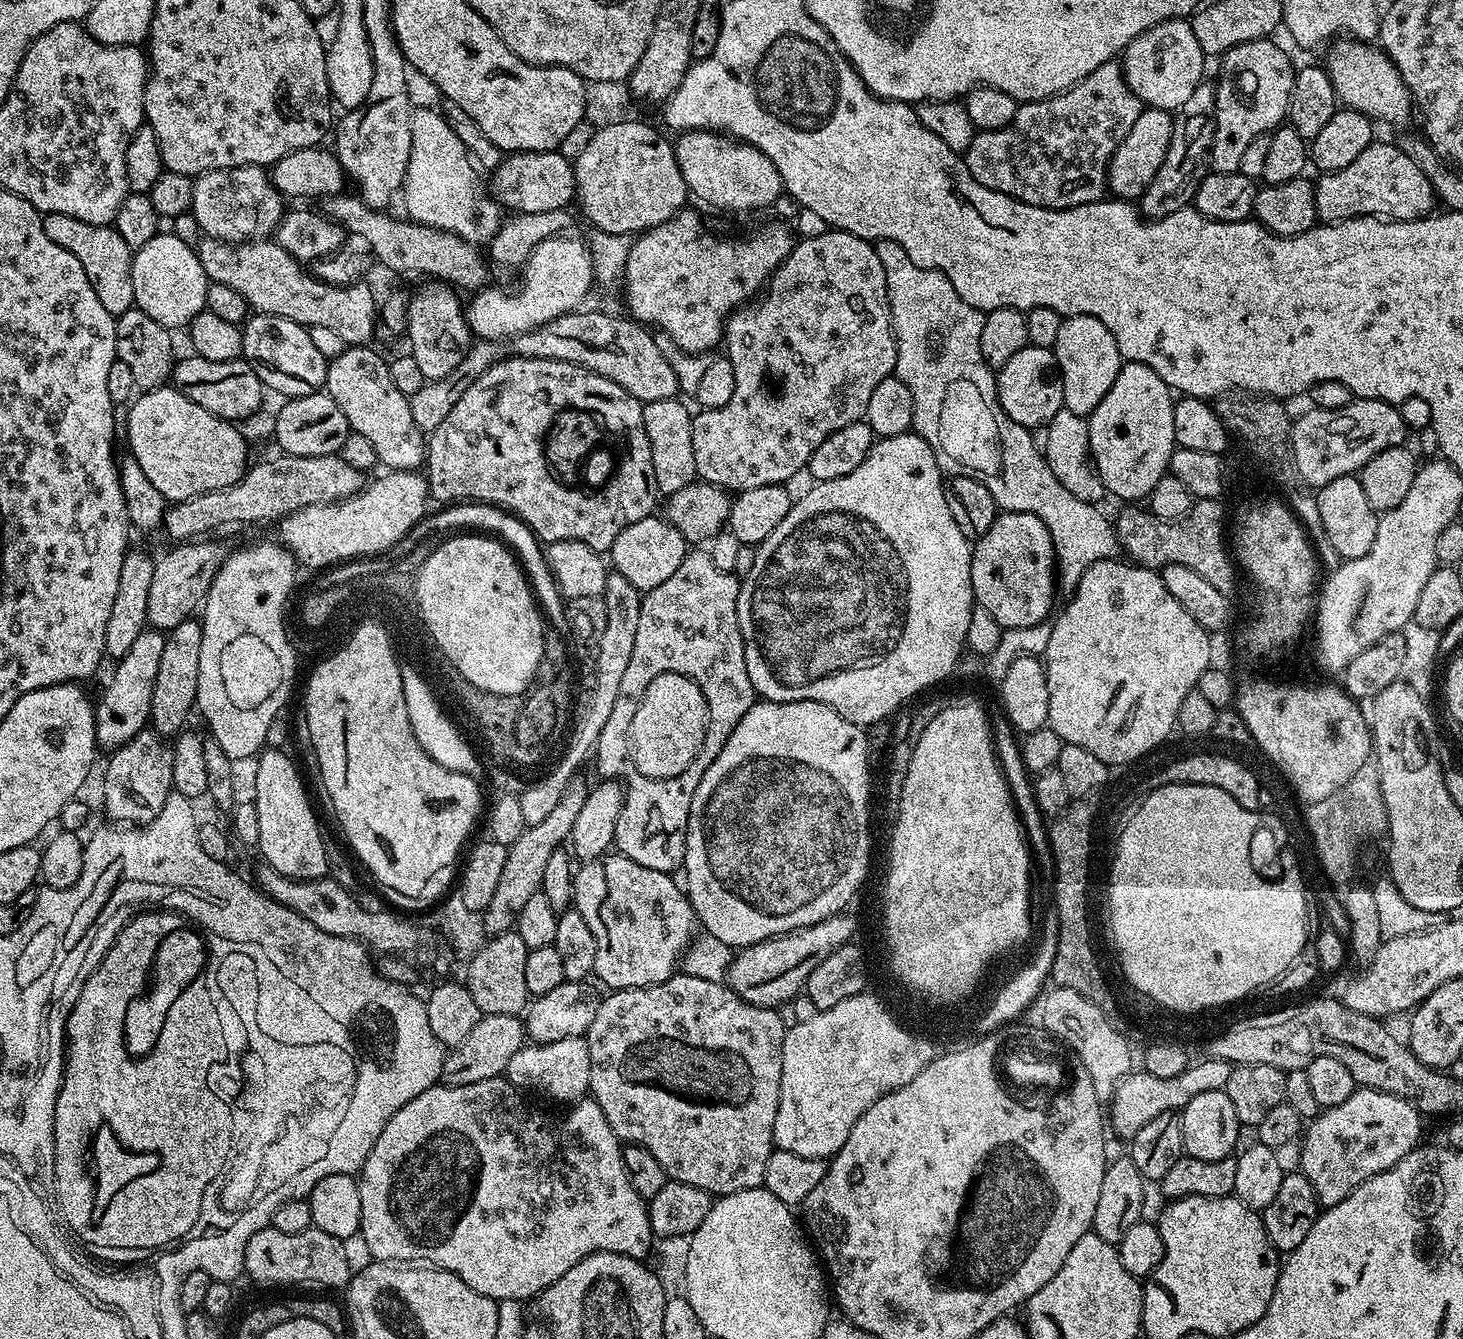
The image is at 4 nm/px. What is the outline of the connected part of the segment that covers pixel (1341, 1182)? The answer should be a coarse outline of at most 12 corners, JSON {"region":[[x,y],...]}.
{"region":[[1357,1087],[1303,1129],[1324,1208],[1421,1143],[1410,1102]]}

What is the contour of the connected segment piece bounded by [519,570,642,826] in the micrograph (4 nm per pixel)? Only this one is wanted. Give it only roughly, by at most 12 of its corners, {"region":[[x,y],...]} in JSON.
{"region":[[622,574],[606,578],[606,630],[594,644],[596,700],[564,757],[519,793],[525,825],[542,822],[593,755],[614,710],[642,614]]}

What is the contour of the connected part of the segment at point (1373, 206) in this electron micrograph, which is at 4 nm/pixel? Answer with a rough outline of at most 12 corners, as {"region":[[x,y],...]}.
{"region":[[1374,142],[1315,181],[1321,221],[1418,220],[1430,180]]}

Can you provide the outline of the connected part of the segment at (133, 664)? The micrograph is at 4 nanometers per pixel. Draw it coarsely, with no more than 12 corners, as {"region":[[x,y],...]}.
{"region":[[151,626],[95,701],[96,743],[121,748],[150,720],[165,633]]}

